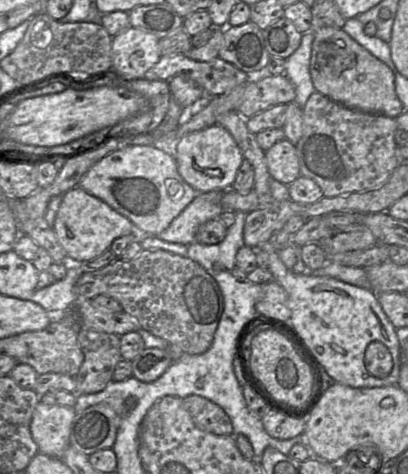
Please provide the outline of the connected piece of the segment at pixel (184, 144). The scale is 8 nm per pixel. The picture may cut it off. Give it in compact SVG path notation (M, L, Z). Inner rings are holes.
M218 124L189 133L178 139L173 146L173 155L180 176L199 193L230 189L244 160L232 135Z

